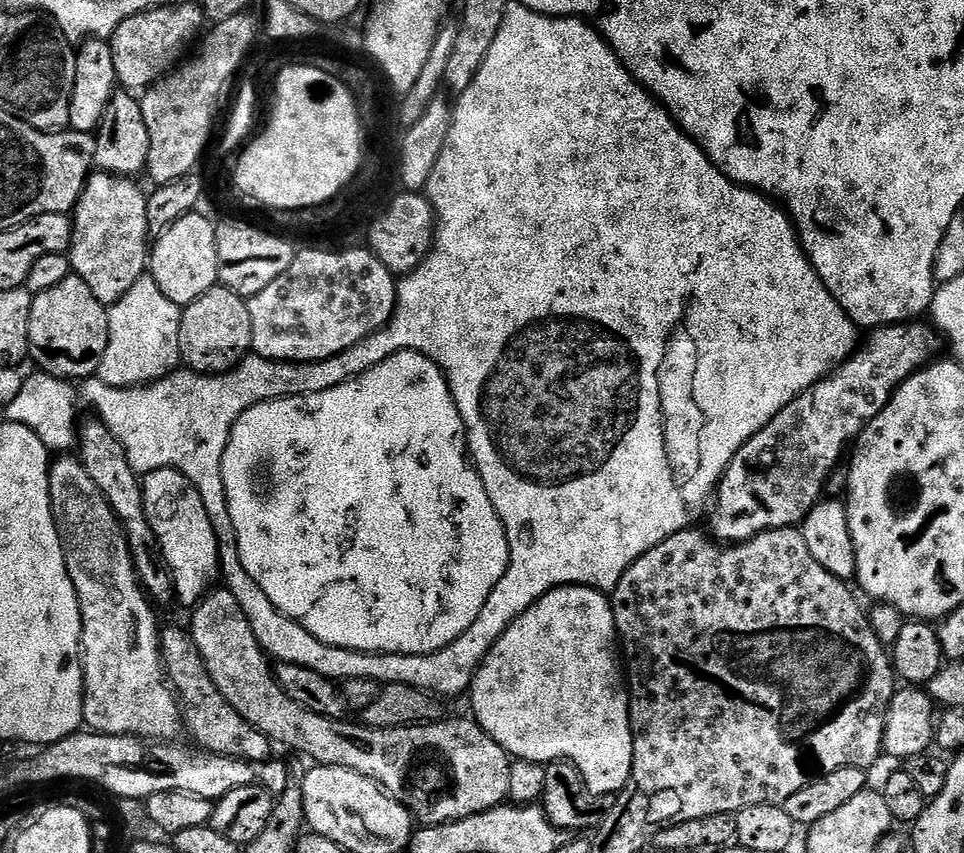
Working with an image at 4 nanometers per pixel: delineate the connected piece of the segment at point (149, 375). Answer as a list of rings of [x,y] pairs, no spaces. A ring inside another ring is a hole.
[[[146,274],[126,290],[126,294],[117,304],[108,308],[108,345],[106,354],[102,354],[102,362],[98,379],[106,382],[106,386],[114,388],[138,388],[146,384],[155,384],[171,372],[181,367],[180,358],[180,313],[181,305],[170,302],[162,290],[158,290],[158,282],[154,282],[151,274]]]

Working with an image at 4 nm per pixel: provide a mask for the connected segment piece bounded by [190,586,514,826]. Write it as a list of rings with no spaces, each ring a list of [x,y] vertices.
[[[220,586],[209,592],[204,597],[204,601],[196,605],[191,616],[192,628],[190,627],[190,635],[193,642],[198,646],[198,654],[202,654],[202,658],[206,662],[206,670],[210,674],[210,678],[214,678],[214,686],[218,686],[222,698],[226,698],[226,702],[230,702],[230,706],[234,706],[234,710],[238,710],[238,714],[242,714],[242,718],[246,718],[246,722],[250,722],[250,726],[254,726],[254,730],[258,730],[267,740],[271,740],[273,745],[280,747],[281,744],[284,748],[293,748],[294,751],[301,752],[304,756],[309,756],[309,758],[304,758],[315,762],[317,765],[342,766],[346,770],[354,770],[358,774],[370,778],[374,783],[380,785],[388,795],[394,797],[403,808],[407,808],[413,817],[424,826],[429,824],[445,824],[451,820],[465,820],[474,814],[482,814],[491,808],[499,808],[501,804],[509,799],[508,791],[510,790],[511,768],[514,763],[513,757],[509,756],[508,751],[502,746],[498,746],[498,742],[494,742],[494,738],[490,738],[490,734],[483,732],[475,719],[451,720],[451,718],[445,718],[438,724],[419,724],[417,728],[382,730],[381,728],[367,727],[360,722],[357,722],[357,724],[348,724],[349,721],[347,719],[331,720],[322,714],[314,714],[310,710],[298,706],[298,702],[294,702],[294,698],[290,698],[288,693],[285,692],[284,687],[276,681],[276,673],[273,665],[270,663],[268,653],[262,650],[258,638],[254,638],[254,630],[250,630],[250,622],[246,622],[246,614],[242,614],[242,606],[238,606],[238,602],[234,599],[234,594],[230,594],[227,587]]]

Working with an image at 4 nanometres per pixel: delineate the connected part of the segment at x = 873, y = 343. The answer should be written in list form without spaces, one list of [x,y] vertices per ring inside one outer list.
[[[909,322],[875,329],[869,335],[872,337],[865,344],[863,341],[839,368],[825,376],[810,391],[794,398],[790,406],[783,408],[761,432],[754,434],[754,438],[742,446],[742,450],[738,450],[714,493],[716,513],[712,516],[711,535],[717,541],[728,546],[745,544],[763,532],[803,525],[812,507],[819,504],[825,495],[834,473],[839,469],[836,467],[844,451],[846,456],[866,426],[882,414],[892,393],[901,384],[937,359],[936,351],[942,348],[941,337],[935,327],[925,324]]]

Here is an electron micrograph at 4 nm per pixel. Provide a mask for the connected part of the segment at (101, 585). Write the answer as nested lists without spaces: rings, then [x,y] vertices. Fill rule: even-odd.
[[[64,454],[51,461],[48,469],[48,481],[50,482],[50,502],[52,503],[52,513],[56,529],[62,542],[62,550],[66,558],[66,566],[70,578],[74,582],[74,590],[78,594],[80,603],[80,613],[82,614],[82,638],[80,646],[82,649],[82,663],[84,666],[84,724],[91,731],[102,732],[106,736],[134,736],[145,742],[172,742],[179,732],[182,732],[182,704],[177,693],[170,687],[164,670],[162,659],[162,624],[156,621],[157,609],[150,599],[145,587],[140,582],[140,577],[136,571],[136,561],[132,558],[132,550],[128,547],[128,537],[124,534],[124,527],[120,524],[120,519],[114,514],[110,502],[94,486],[94,478],[86,474],[82,462],[75,455]]]

